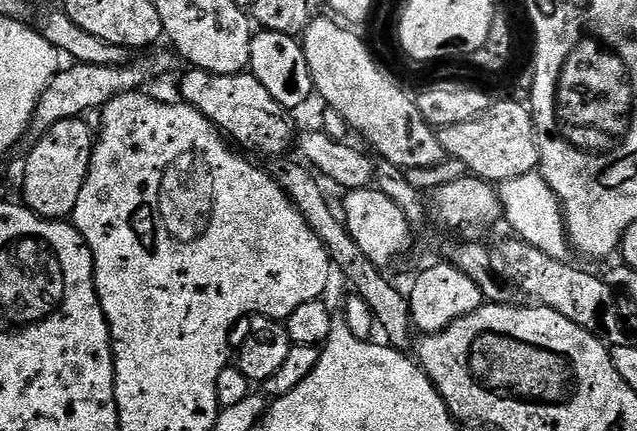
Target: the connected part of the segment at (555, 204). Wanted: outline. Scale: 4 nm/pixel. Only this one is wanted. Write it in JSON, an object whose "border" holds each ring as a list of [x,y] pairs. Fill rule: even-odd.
{"border":[[[532,171],[523,177],[511,177],[511,181],[503,181],[499,185],[499,194],[504,222],[509,222],[509,227],[513,230],[510,232],[516,238],[539,249],[539,253],[549,259],[565,261],[570,258],[571,244],[565,234],[565,217],[561,214],[561,203],[540,173]]]}

